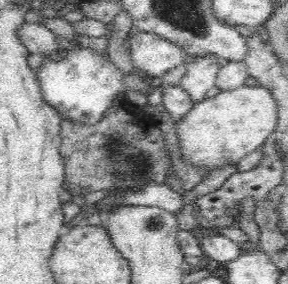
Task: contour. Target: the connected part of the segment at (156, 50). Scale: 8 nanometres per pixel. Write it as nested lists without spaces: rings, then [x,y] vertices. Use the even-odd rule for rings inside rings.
[[[133,33],[130,35],[130,45],[134,72],[146,79],[162,78],[167,71],[189,60],[188,55],[178,45],[173,45],[154,33]]]

